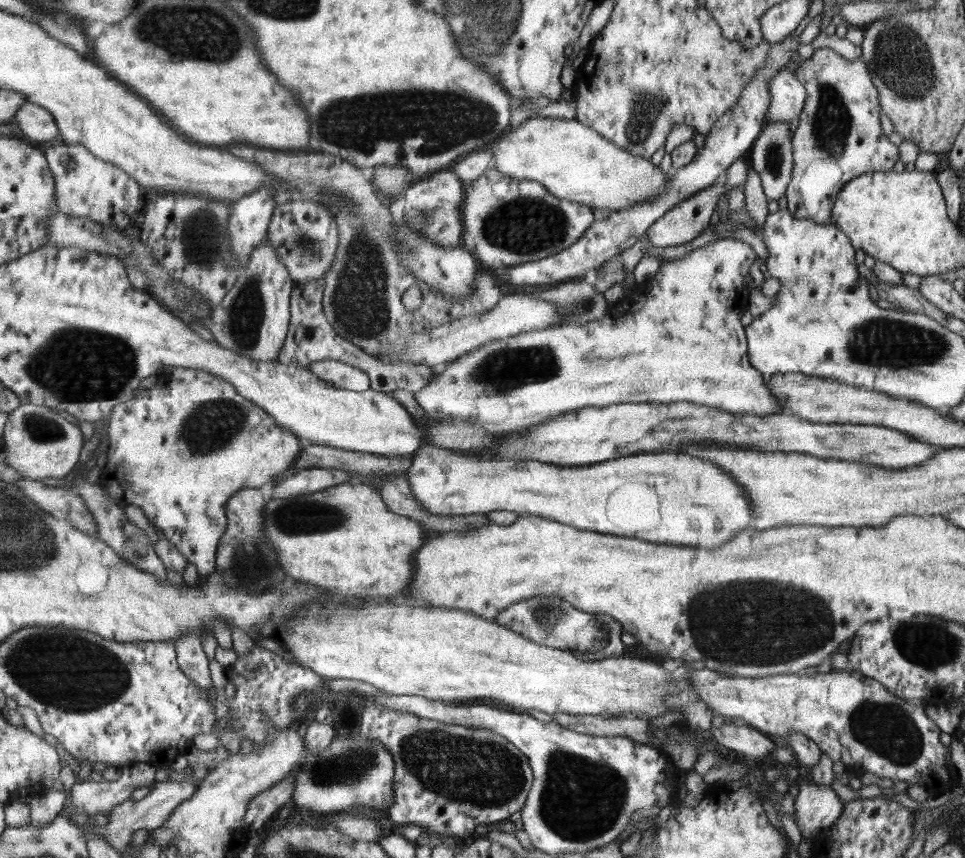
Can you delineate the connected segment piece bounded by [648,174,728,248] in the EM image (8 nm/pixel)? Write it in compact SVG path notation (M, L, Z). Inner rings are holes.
M726 174L718 177L709 188L699 191L694 196L673 207L672 211L666 212L662 219L659 219L648 231L650 242L652 242L654 248L682 246L683 244L688 244L691 240L697 239L709 226L712 214L716 210L718 199L728 194L724 183L726 183Z

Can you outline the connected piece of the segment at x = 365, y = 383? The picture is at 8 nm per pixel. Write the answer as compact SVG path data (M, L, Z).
M331 359L318 360L311 364L310 370L338 389L350 389L354 392L370 389L368 373L344 362Z

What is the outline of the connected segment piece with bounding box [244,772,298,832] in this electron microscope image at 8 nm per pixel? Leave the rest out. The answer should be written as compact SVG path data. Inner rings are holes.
M296 772L292 776L287 775L281 783L255 796L248 803L244 819L249 830L261 832L264 824L272 818L272 814L276 814L282 805L291 802L294 787L296 787L296 782L294 782L296 777L298 777Z

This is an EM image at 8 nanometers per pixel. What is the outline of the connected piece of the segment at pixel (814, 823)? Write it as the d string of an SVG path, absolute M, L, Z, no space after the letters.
M802 786L795 797L794 820L806 839L812 838L820 829L832 826L842 814L844 803L830 787Z

